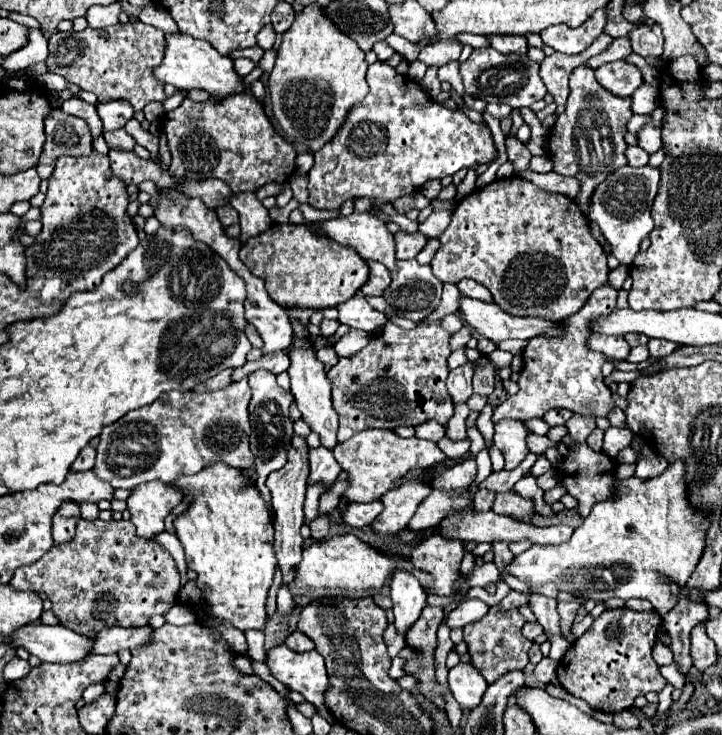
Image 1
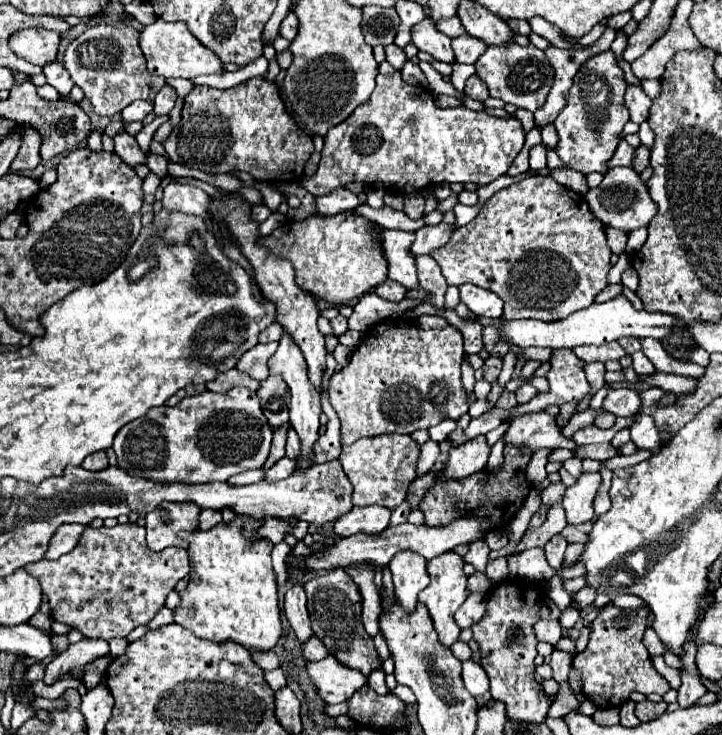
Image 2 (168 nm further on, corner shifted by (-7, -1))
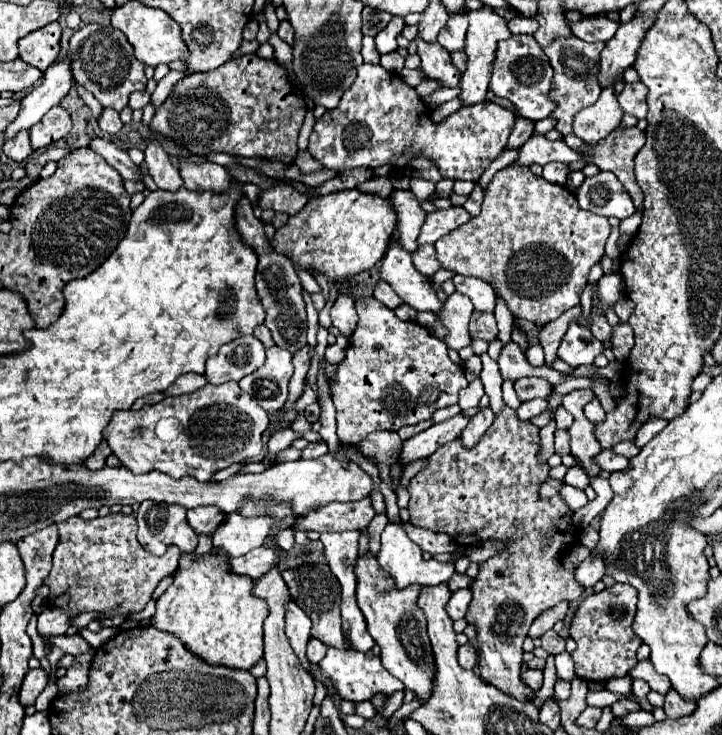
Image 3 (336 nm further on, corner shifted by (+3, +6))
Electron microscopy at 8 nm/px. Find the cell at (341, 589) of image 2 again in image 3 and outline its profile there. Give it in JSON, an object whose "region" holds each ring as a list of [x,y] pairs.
{"region":[[[304,564],[300,568],[284,570],[282,578],[290,590],[292,600],[306,612],[306,616],[312,620],[312,636],[318,638],[326,646],[334,648],[352,648],[350,642],[344,636],[342,630],[342,618],[340,618],[340,584],[336,576],[330,572],[328,564]]]}

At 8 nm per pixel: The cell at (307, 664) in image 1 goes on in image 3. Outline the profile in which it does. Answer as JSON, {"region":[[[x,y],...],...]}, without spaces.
{"region":[[[328,648],[326,656],[322,658],[322,662],[318,664],[322,676],[332,684],[332,690],[342,698],[342,700],[350,700],[350,702],[362,702],[362,700],[370,700],[372,694],[376,692],[384,692],[384,694],[392,694],[396,690],[402,690],[404,686],[400,684],[400,680],[396,680],[382,664],[378,656],[368,656],[364,652],[356,652],[356,650],[338,650],[338,648]]]}

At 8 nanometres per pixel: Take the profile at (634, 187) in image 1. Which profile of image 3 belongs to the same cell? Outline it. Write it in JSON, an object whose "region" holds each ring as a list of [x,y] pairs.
{"region":[[[598,172],[596,176],[586,178],[576,190],[576,198],[580,208],[606,218],[616,216],[622,220],[632,216],[636,210],[630,194],[614,172]]]}

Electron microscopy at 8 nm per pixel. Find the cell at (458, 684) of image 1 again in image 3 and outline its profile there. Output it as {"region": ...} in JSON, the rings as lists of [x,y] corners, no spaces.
{"region":[[[464,644],[458,648],[458,664],[464,668],[464,670],[472,670],[474,664],[476,664],[476,650],[472,644]]]}

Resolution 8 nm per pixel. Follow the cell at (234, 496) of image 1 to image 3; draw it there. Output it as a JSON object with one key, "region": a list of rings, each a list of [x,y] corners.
{"region":[[[182,552],[172,586],[156,602],[152,626],[178,636],[192,652],[198,652],[208,664],[224,664],[248,670],[264,652],[264,620],[270,614],[264,598],[254,596],[254,580],[230,570],[230,556],[208,552],[196,558],[194,552]]]}

